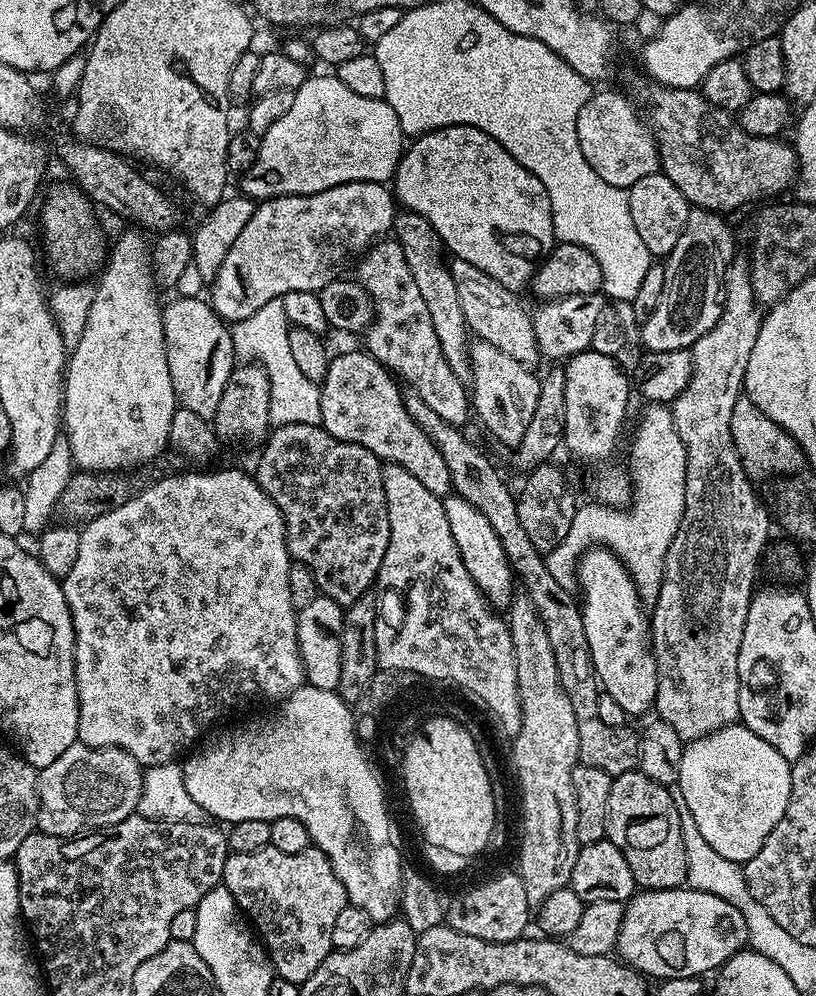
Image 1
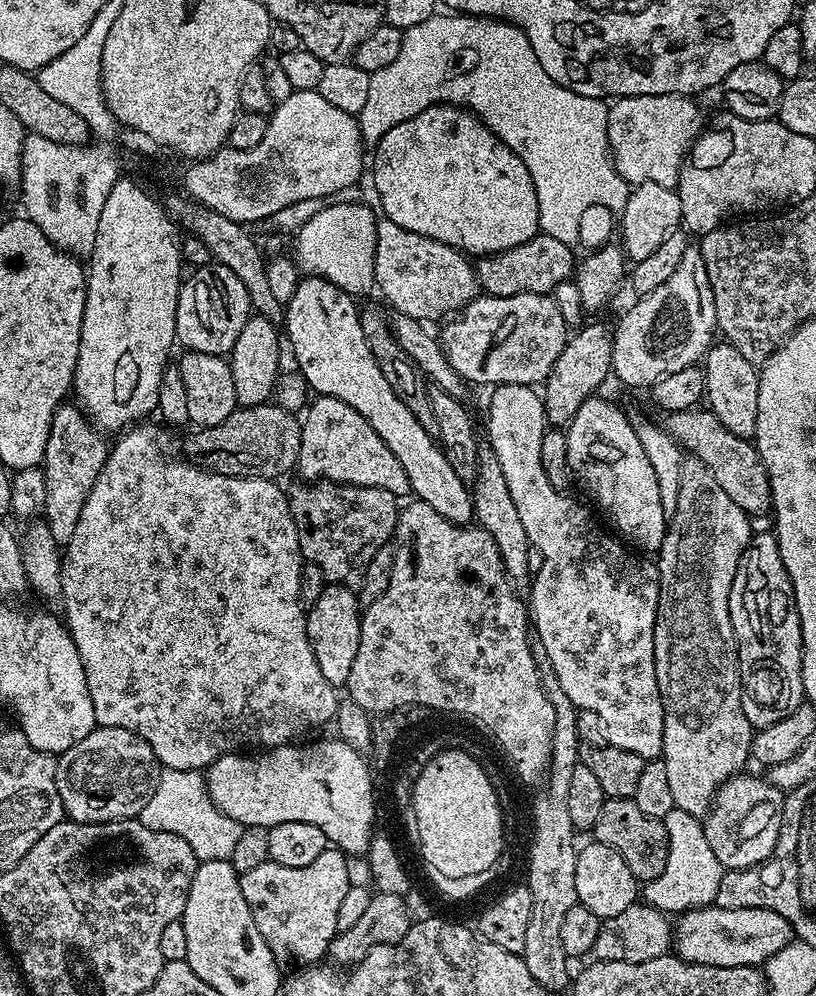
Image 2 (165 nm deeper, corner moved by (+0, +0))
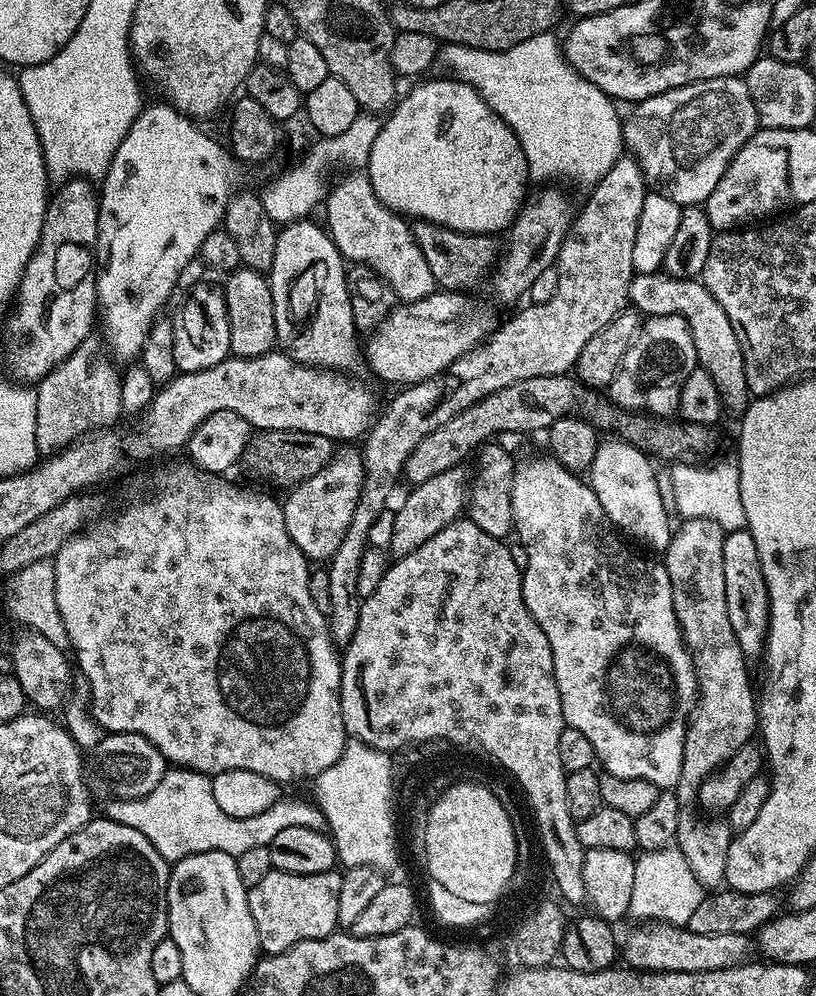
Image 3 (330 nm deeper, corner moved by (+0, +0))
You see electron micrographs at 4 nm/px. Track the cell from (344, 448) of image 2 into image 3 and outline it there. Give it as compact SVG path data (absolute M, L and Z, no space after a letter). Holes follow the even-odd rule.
M337 451L333 458L318 474L306 478L295 485L283 497L282 507L286 518L286 530L312 562L331 561L334 550L342 546L342 538L346 538L346 526L350 526L350 518L354 518L354 506L358 506L358 498L364 482L364 457L359 451Z

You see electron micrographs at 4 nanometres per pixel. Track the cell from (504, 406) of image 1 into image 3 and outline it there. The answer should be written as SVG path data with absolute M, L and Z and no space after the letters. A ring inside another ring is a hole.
M528 460L517 463L516 473L512 475L512 522L518 542L526 548L529 562L522 571L524 577L524 601L530 614L542 626L542 634L546 634L546 642L550 642L550 650L554 658L554 678L558 682L558 694L562 702L562 714L565 725L574 730L582 730L594 746L594 754L599 767L610 774L618 774L618 778L642 778L646 782L654 782L662 790L675 789L682 774L682 750L684 735L688 729L688 718L696 705L698 689L696 671L692 665L692 655L684 645L684 636L680 633L680 623L674 614L670 574L664 569L663 563L647 560L636 552L631 552L625 541L618 535L617 529L608 523L602 510L602 502L594 494L591 483L584 484L579 475L566 470L558 461Z

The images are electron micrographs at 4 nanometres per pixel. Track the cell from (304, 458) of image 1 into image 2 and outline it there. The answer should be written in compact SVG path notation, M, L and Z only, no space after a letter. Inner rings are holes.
M333 483L327 486L304 487L308 488L296 488L293 492L287 493L290 514L294 518L294 526L298 534L301 557L307 563L318 566L327 583L341 584L358 590L362 586L366 566L370 566L370 558L374 558L380 547L393 539L398 515L397 496L390 494L390 490L381 488L354 488Z

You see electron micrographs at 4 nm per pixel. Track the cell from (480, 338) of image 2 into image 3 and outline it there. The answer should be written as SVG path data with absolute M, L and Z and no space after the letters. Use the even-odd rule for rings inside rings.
M437 290L426 298L401 303L393 308L391 314L381 322L376 331L366 342L366 364L380 380L395 386L417 384L426 378L434 378L439 372L447 372L458 358L466 355L471 348L483 344L486 337L493 331L492 316L484 308L476 308L472 300L467 300L464 292L446 292Z

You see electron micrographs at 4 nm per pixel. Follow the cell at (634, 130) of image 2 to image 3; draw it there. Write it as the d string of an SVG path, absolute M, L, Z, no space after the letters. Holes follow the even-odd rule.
M723 76L678 86L657 96L639 101L636 108L623 121L624 147L627 155L635 160L645 181L655 191L670 198L678 205L703 205L714 194L714 186L722 178L728 164L738 150L758 131L754 102L748 93L746 82L740 76Z

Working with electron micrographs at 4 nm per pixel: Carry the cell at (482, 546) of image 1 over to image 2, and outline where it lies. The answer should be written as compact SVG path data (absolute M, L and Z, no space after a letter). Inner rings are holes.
M305 275L285 307L282 332L287 347L288 344L292 347L295 367L309 389L321 396L346 402L346 406L358 410L358 414L374 426L378 438L386 442L390 454L402 462L411 495L438 510L442 518L455 524L471 525L474 513L469 485L458 478L437 437L422 430L418 418L414 418L398 394L390 390L390 382L386 382L382 370L378 370L378 362L374 362L374 354L370 354L370 346L362 334L357 301L329 280Z

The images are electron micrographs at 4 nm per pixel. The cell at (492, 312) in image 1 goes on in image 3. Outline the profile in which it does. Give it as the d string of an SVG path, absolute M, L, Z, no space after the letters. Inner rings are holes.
M348 174L333 187L326 197L326 209L328 208L328 224L326 231L336 243L345 261L366 265L374 270L394 290L397 301L411 302L426 298L431 292L437 291L438 285L434 274L430 274L430 266L426 266L426 258L422 258L422 250L412 233L412 224L399 212L393 212L385 204L380 203L374 194L372 184L367 175Z

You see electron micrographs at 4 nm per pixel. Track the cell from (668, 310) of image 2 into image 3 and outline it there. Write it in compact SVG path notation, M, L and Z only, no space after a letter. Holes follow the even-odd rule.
M649 316L641 323L640 333L626 350L626 354L616 371L616 377L612 379L606 392L613 405L622 410L651 414L657 418L668 418L678 409L682 382L686 382L686 378L690 378L690 374L697 366L694 338L690 334L688 323L680 316Z

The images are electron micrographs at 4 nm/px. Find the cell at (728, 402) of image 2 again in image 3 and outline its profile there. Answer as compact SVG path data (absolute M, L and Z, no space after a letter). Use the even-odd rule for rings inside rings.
M663 271L636 274L632 277L628 299L631 307L645 317L680 316L684 319L694 338L697 365L704 368L706 374L710 374L714 386L718 386L718 398L724 412L742 414L748 409L750 393L746 386L746 362L742 346L738 342L738 334L734 334L734 326L730 326L726 310L718 306L718 298L714 298L714 294L710 294L710 290L706 290L699 279L674 278L665 276Z

